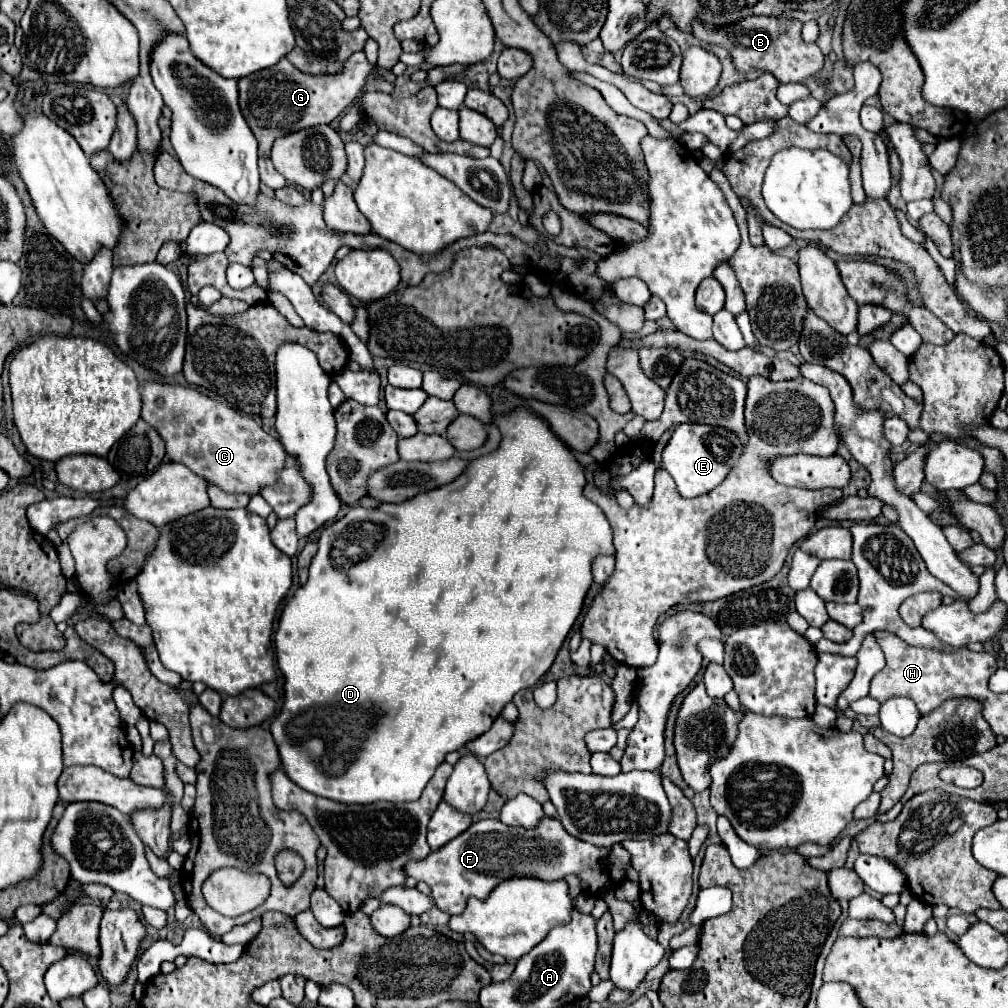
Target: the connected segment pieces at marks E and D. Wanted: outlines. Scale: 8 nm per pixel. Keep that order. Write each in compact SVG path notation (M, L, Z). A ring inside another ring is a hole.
M685 422L675 428L669 444L663 450L663 468L677 482L681 496L697 498L717 488L727 478L743 452L745 446L739 436L735 436L735 432L727 432L727 428L717 428L711 424Z
M523 406L493 416L493 424L501 432L499 448L471 460L459 480L413 496L403 504L379 504L375 508L355 506L321 532L319 550L309 568L309 580L285 604L275 632L277 664L285 676L285 704L271 724L271 734L279 746L285 774L303 790L343 804L417 800L447 752L459 750L465 742L487 732L503 706L509 704L519 690L535 686L551 668L593 584L591 568L595 556L615 556L611 526L605 514L583 496L587 484L583 468L569 446L551 432L551 426Z

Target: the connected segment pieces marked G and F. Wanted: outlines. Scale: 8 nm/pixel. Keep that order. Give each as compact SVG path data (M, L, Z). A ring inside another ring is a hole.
M355 52L343 62L343 72L335 76L307 76L305 72L297 72L297 68L283 58L279 64L239 80L239 106L259 142L259 156L269 158L273 142L281 136L317 124L329 124L341 110L353 104L371 72L373 66L367 62L365 54Z
M543 816L535 828L507 826L497 818L487 818L471 824L471 828L447 842L443 848L431 852L425 860L411 860L405 866L405 872L415 880L423 880L431 888L437 908L453 916L465 910L467 898L475 896L483 900L499 882L513 876L555 882L563 880L567 874L575 874L581 882L581 890L597 896L599 888L603 888L599 886L599 876L605 874L611 880L611 854L617 854L617 884L623 884L627 880L631 858L621 844L613 844L611 848L595 848L595 844L569 836L559 820L551 816ZM527 836L531 836L531 840L527 840Z

